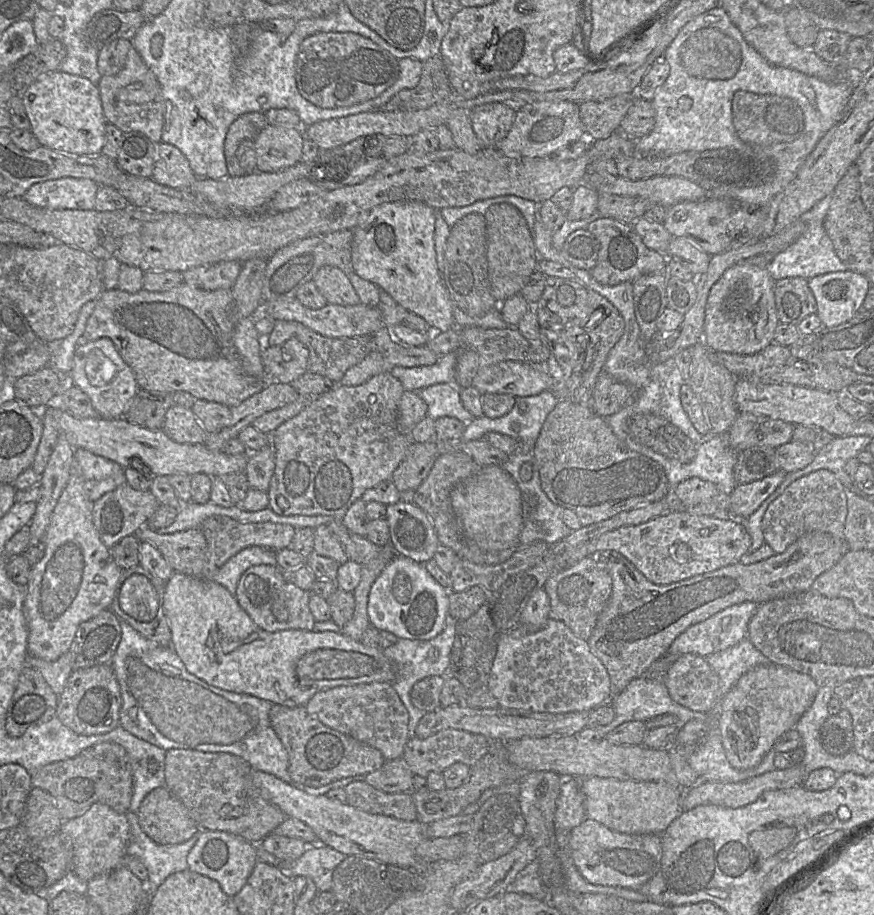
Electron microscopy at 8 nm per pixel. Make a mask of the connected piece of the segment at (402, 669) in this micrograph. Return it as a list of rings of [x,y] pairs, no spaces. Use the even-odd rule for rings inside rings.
[[[448,614],[446,616],[444,629],[436,637],[430,640],[399,639],[394,645],[382,650],[384,656],[391,660],[397,667],[397,676],[391,685],[409,713],[408,739],[416,736],[418,723],[423,715],[427,713],[413,706],[410,700],[410,691],[416,682],[426,677],[444,676],[446,678],[448,676],[450,653],[454,642],[457,622],[454,617]],[[430,648],[435,648],[439,651],[439,658],[435,662],[429,662],[427,659],[427,653]]]

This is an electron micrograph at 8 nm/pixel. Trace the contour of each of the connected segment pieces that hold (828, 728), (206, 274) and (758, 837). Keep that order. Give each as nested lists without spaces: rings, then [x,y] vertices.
[[[845,708],[836,715],[829,715],[821,726],[820,742],[834,756],[842,756],[853,750],[853,740],[852,716]]]
[[[224,261],[198,266],[182,272],[184,283],[205,291],[230,290],[241,271],[242,263]]]
[[[777,826],[751,832],[748,842],[758,859],[763,861],[784,850],[795,836],[794,827]]]

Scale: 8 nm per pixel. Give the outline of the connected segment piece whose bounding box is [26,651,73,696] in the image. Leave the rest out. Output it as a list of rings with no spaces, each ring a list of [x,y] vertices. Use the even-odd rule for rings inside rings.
[[[69,651],[55,661],[46,661],[28,655],[26,665],[39,671],[58,696],[63,692],[69,676],[73,672],[72,656]]]

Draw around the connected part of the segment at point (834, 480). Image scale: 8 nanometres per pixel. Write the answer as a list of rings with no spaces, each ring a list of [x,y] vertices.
[[[820,469],[792,482],[766,509],[761,522],[765,542],[776,554],[783,553],[803,534],[820,531],[845,539],[847,498],[842,482],[829,470]]]

